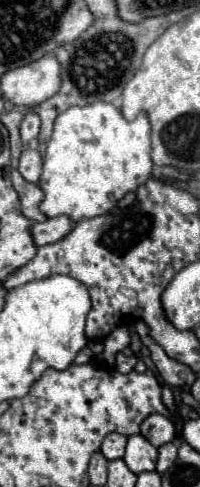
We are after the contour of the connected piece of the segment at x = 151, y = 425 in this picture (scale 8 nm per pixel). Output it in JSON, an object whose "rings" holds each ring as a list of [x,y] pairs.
{"rings":[[[150,414],[142,422],[140,428],[142,428],[140,430],[142,436],[146,440],[150,440],[156,448],[160,448],[162,444],[168,444],[168,442],[172,442],[176,438],[176,430],[174,430],[172,420],[166,418],[166,416],[162,416],[162,414]]]}

